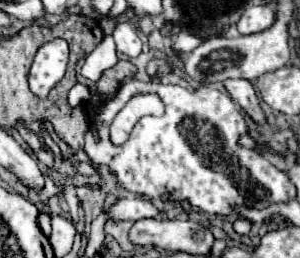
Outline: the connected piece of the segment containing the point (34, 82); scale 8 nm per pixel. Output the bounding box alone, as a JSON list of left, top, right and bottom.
[29,39,69,99]

